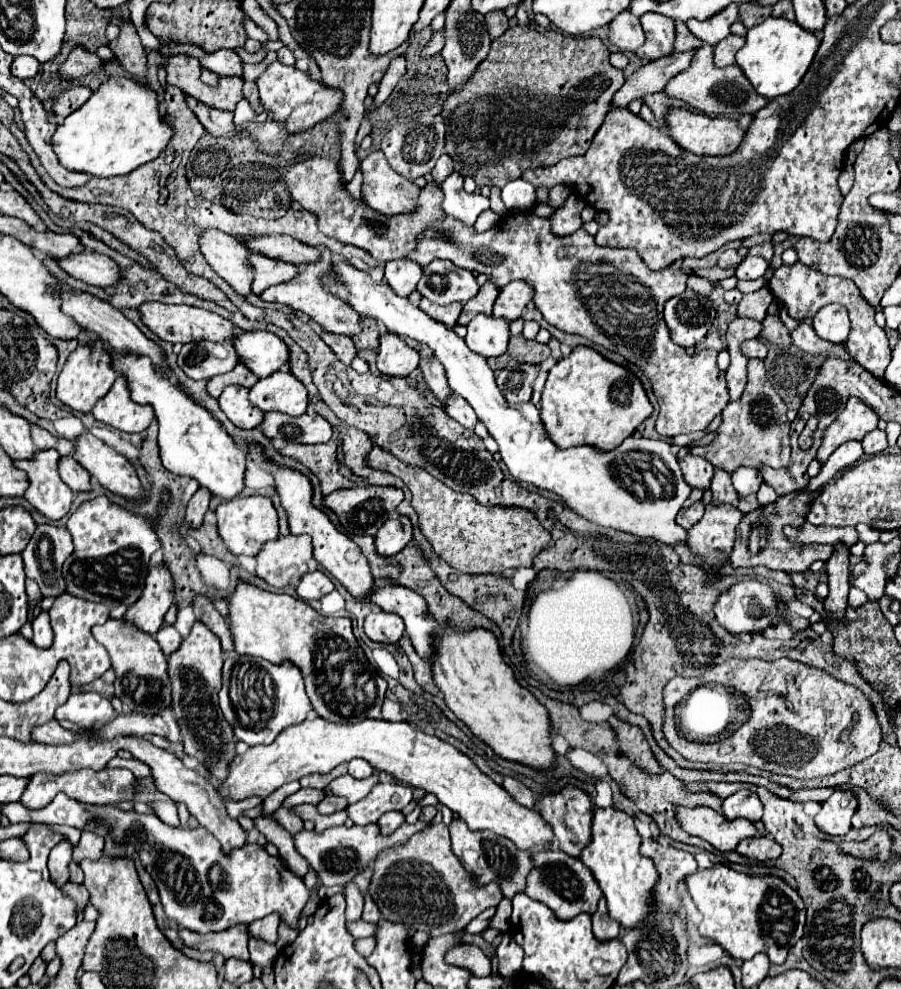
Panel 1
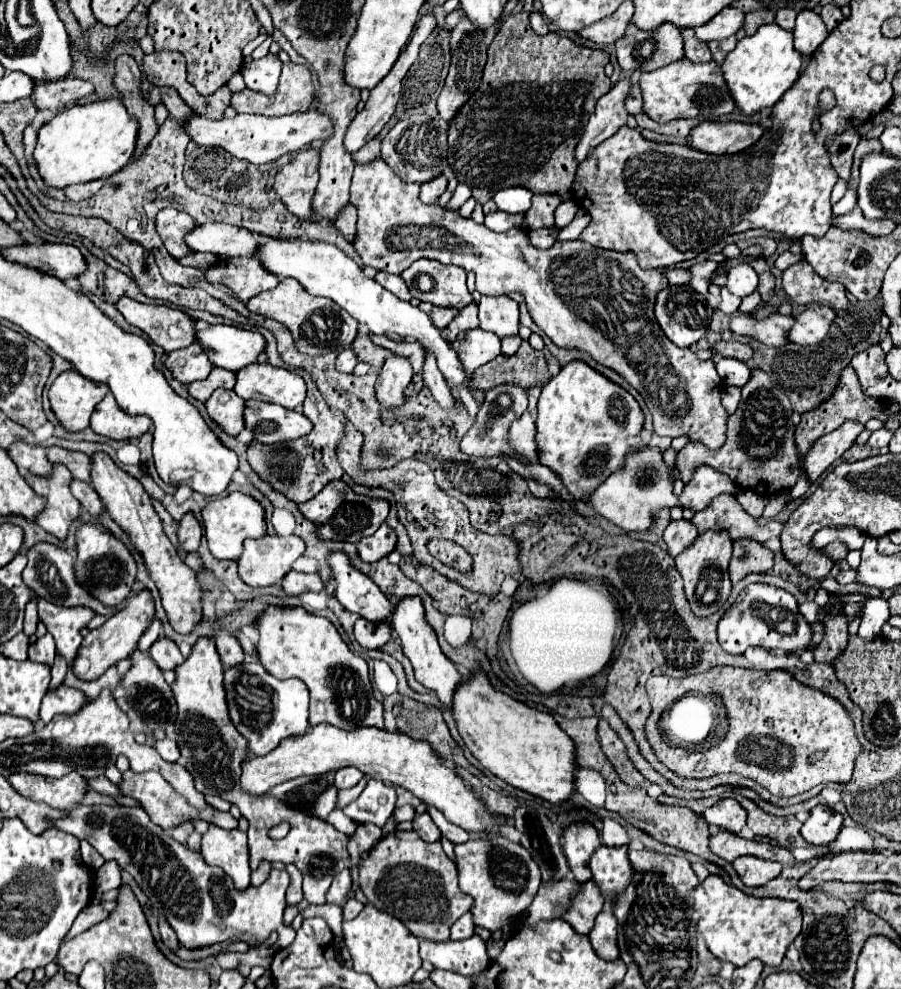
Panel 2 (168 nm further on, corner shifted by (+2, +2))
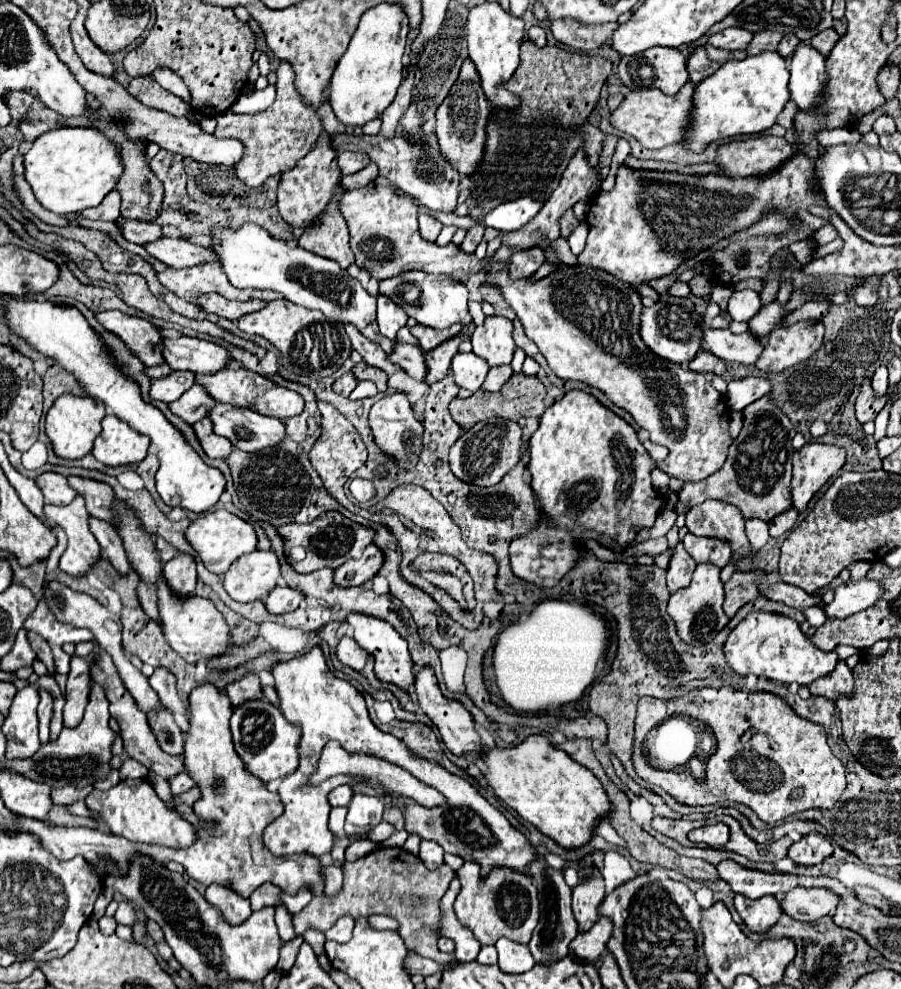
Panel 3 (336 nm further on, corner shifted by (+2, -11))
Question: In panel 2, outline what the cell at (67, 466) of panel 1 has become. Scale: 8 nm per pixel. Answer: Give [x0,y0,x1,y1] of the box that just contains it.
[71,480,103,516]

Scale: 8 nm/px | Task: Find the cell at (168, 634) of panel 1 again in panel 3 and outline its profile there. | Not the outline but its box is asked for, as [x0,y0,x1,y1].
[149,667,185,713]

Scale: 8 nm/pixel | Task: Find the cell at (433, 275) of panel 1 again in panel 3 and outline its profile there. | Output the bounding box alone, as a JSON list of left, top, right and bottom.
[379,271,471,329]

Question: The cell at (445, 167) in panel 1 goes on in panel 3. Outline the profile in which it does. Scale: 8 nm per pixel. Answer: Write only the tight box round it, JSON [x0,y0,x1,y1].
[419,213,443,241]

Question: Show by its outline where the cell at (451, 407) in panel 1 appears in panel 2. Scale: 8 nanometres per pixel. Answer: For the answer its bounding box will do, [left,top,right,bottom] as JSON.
[423,350,453,408]

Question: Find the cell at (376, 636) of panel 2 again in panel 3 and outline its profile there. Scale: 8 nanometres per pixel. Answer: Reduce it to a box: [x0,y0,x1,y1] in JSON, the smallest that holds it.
[337,637,371,671]

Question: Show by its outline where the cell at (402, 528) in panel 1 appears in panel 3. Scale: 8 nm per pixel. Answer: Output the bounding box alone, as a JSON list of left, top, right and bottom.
[335,543,385,587]

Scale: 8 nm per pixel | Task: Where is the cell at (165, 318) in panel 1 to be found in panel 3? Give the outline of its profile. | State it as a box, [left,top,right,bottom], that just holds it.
[97,311,165,367]

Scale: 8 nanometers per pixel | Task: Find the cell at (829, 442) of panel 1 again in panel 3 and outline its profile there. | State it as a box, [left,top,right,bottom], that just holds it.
[793,441,847,511]

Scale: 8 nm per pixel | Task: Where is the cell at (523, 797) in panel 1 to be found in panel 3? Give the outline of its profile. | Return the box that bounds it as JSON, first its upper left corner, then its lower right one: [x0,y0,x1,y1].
[529,847,577,965]

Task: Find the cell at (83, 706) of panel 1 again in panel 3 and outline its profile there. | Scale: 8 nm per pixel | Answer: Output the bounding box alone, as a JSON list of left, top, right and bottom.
[37,689,53,743]

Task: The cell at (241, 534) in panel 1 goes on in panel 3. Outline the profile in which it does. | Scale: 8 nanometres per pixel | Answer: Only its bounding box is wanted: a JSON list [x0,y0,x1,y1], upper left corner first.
[185,509,257,575]

